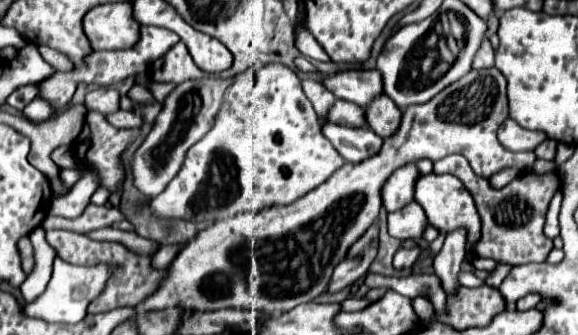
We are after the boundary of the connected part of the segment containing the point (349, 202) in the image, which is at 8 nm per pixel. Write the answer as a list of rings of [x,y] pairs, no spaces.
[[[498,68],[470,70],[462,80],[450,84],[432,100],[406,108],[402,112],[398,130],[392,136],[384,138],[378,154],[358,164],[346,162],[338,172],[334,172],[334,176],[330,176],[330,180],[326,180],[324,184],[308,192],[306,198],[296,200],[288,208],[266,208],[266,212],[258,212],[258,214],[238,214],[234,218],[216,222],[206,230],[198,232],[170,264],[168,276],[162,280],[158,292],[154,292],[140,306],[136,306],[136,310],[140,312],[164,310],[170,304],[206,304],[206,310],[248,308],[254,312],[262,312],[268,318],[268,316],[288,312],[298,304],[316,300],[328,290],[332,270],[348,254],[350,244],[354,244],[376,222],[378,212],[382,208],[378,188],[382,188],[390,172],[394,172],[394,168],[400,168],[400,164],[410,164],[418,158],[438,160],[450,154],[460,154],[470,162],[472,170],[482,178],[490,178],[498,170],[510,168],[510,166],[520,170],[532,170],[532,164],[536,160],[533,151],[514,154],[514,152],[508,152],[498,142],[496,130],[506,118],[508,118],[508,100],[506,100],[506,80],[502,72],[498,72]]]

